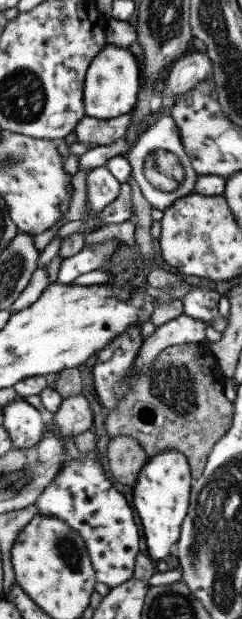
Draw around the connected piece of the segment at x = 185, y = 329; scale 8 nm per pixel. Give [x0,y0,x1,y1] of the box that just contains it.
[132,313,208,376]

